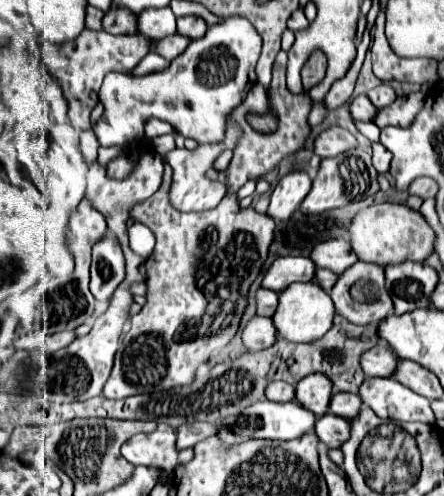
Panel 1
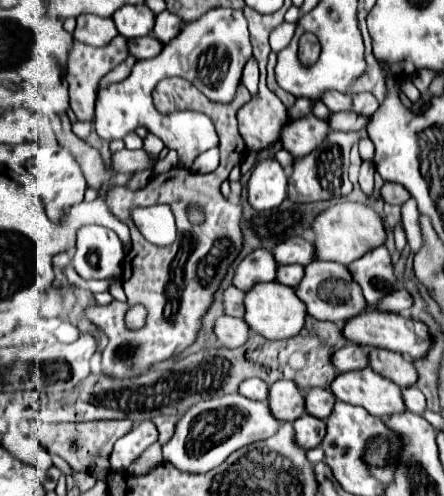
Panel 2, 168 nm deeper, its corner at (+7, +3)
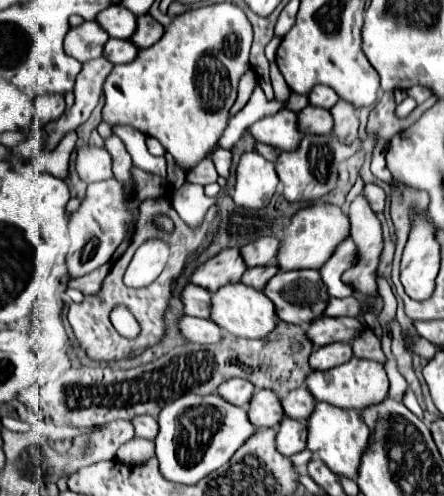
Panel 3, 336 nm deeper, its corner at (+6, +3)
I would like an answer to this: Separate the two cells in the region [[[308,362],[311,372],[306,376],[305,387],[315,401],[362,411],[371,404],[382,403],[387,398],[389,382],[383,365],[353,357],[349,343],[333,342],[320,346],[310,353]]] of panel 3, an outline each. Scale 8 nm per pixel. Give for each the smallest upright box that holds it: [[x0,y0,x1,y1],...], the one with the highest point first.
[[308,342,353,371],[305,357,389,411]]

